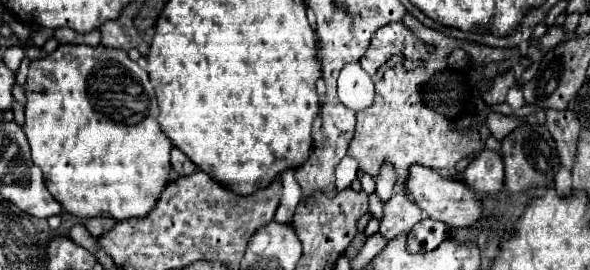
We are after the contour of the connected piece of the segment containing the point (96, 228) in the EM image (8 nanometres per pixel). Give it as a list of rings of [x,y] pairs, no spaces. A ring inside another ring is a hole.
[[[90,217],[90,219],[86,219],[86,229],[90,231],[90,235],[92,237],[100,237],[102,233],[106,233],[108,229],[112,229],[114,227],[114,219],[112,217]]]

